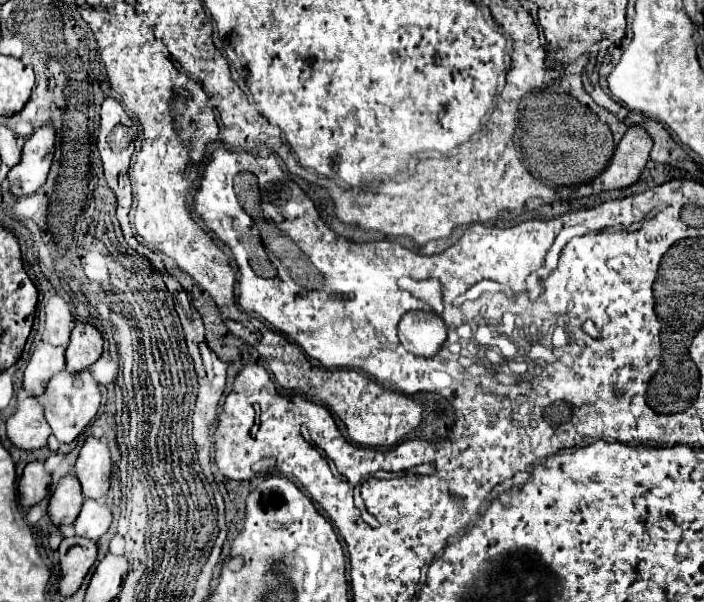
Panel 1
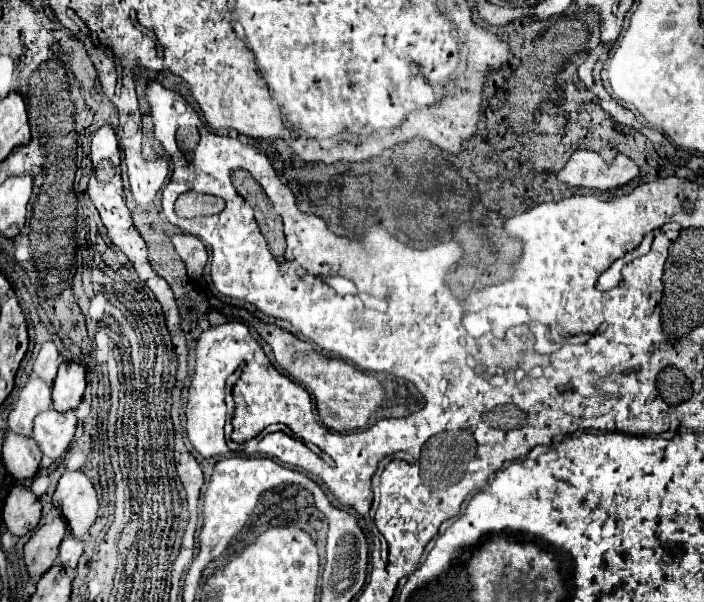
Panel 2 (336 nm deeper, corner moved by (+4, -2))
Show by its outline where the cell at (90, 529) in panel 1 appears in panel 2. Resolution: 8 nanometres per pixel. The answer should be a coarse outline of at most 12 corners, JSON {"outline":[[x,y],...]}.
{"outline":[[65,534],[59,562],[73,572],[83,554],[83,540]]}

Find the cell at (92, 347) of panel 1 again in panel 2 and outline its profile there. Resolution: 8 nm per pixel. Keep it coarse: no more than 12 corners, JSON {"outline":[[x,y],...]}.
{"outline":[[61,362],[53,404],[65,412],[79,406],[87,372],[79,362]]}

